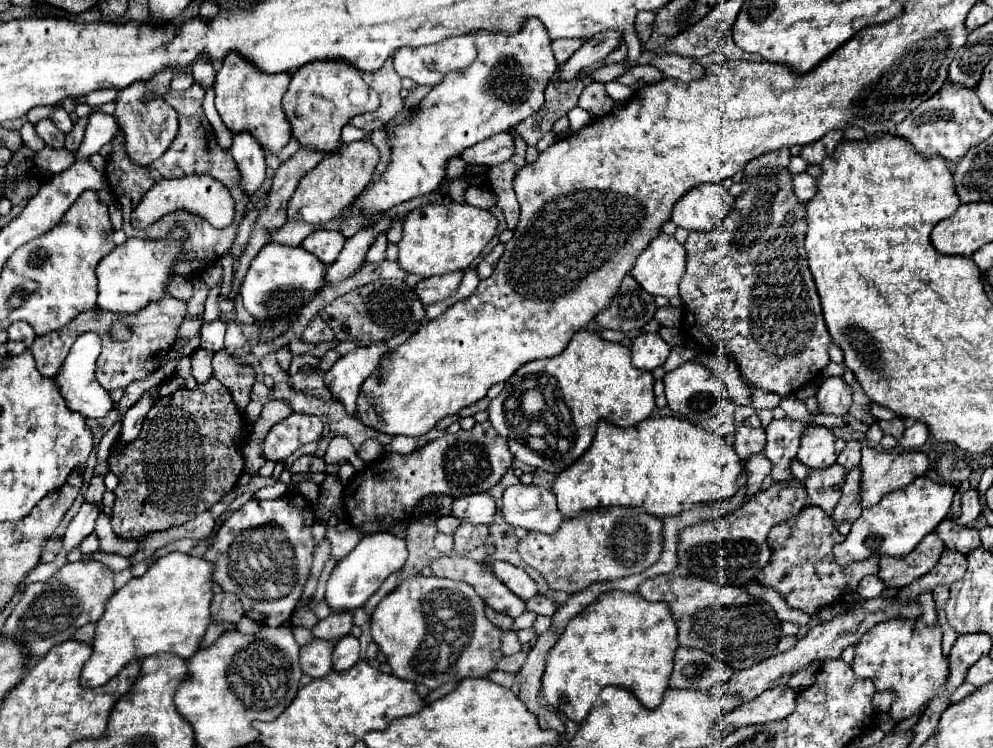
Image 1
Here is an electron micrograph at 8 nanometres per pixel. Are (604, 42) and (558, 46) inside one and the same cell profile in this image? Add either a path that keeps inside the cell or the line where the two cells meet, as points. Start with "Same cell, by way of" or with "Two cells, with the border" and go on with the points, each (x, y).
Two cells, with the border (558, 66), (563, 65), (577, 49), (580, 49), (586, 42), (589, 42), (590, 38)

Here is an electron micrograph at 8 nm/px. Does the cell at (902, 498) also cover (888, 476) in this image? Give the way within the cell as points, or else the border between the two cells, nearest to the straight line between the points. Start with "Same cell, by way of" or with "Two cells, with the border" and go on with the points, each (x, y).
Two cells, with the border (864, 510), (877, 505), (889, 493), (910, 485), (917, 477), (925, 476)

